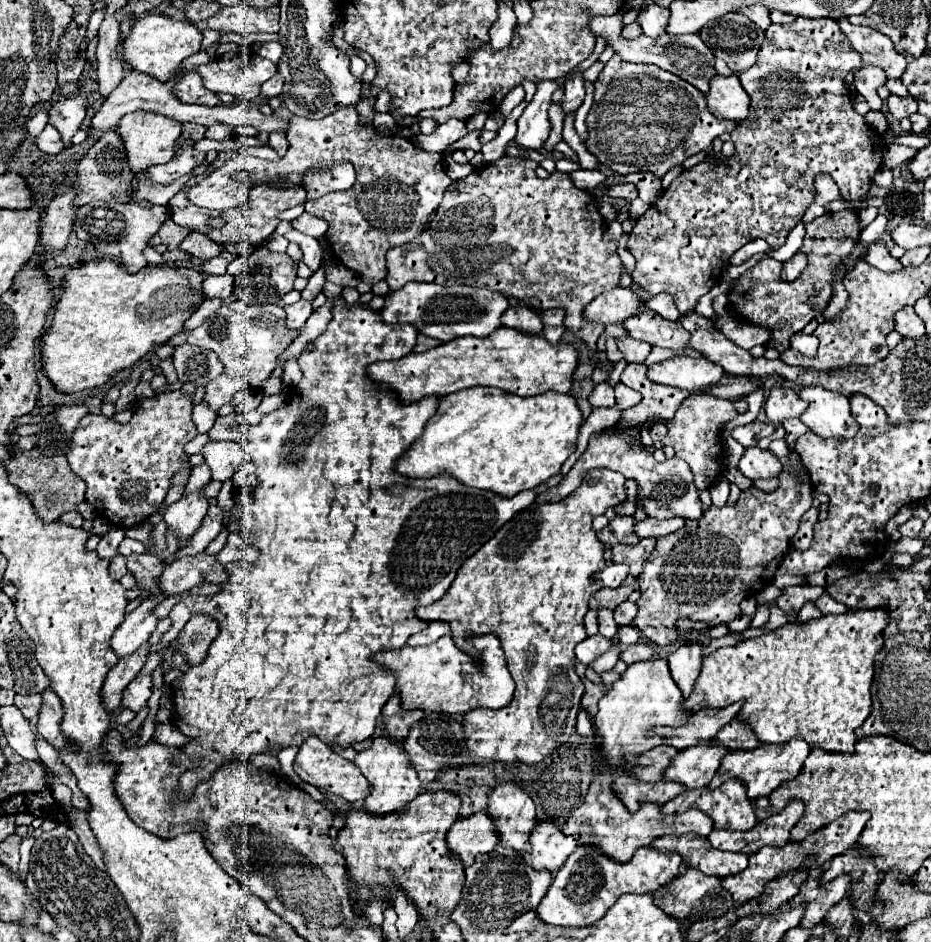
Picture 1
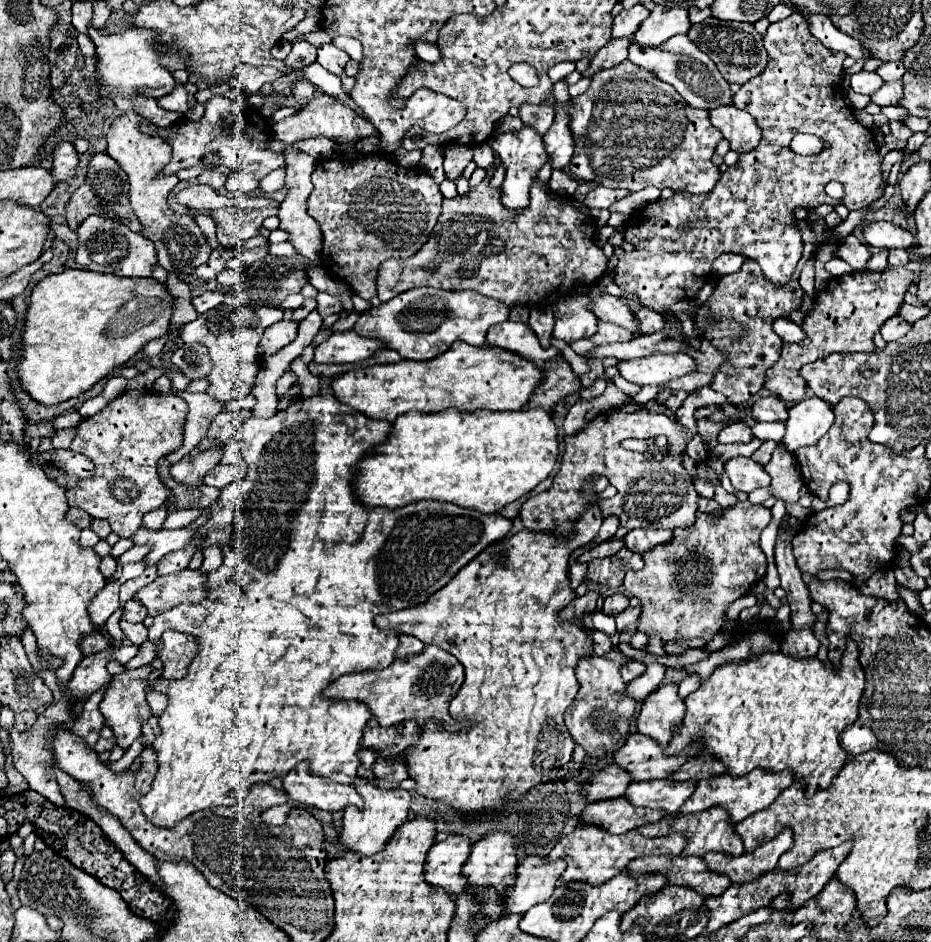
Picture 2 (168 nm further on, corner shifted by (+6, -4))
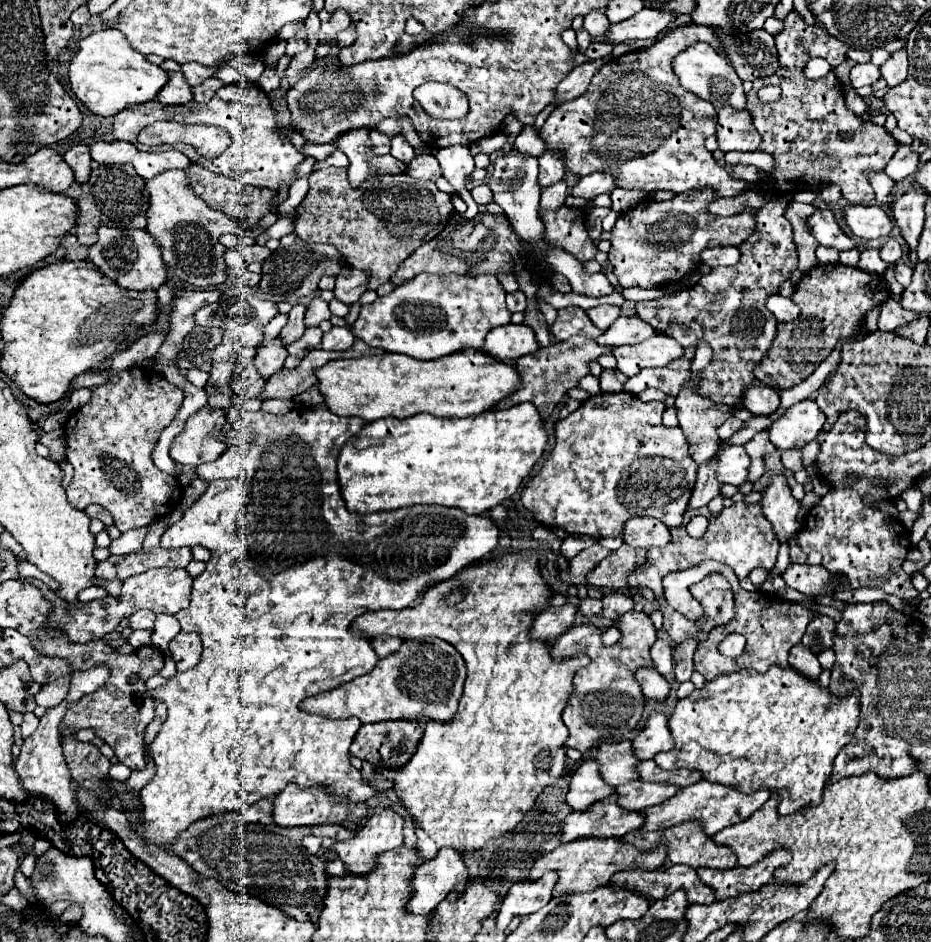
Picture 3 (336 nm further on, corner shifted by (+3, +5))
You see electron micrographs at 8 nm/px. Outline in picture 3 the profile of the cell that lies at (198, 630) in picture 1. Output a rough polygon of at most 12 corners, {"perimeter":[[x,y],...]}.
{"perimeter":[[179,633],[169,643],[177,671],[201,659],[201,637]]}

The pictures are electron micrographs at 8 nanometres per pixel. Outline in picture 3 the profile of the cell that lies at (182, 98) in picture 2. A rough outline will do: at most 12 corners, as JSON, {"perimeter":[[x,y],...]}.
{"perimeter":[[181,71],[169,73],[157,99],[163,105],[183,105],[193,89]]}

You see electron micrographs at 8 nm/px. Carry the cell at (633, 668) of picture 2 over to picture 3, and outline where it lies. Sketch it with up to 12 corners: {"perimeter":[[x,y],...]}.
{"perimeter":[[639,667],[635,679],[647,699],[663,701],[669,683],[655,669]]}

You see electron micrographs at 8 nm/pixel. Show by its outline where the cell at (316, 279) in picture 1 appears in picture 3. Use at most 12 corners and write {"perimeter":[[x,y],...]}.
{"perimeter":[[295,305],[281,331],[285,345],[305,333],[305,305]]}

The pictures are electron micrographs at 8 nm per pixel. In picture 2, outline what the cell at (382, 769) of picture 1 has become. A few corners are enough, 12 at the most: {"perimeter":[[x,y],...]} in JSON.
{"perimeter":[[358,778],[364,810],[344,810],[338,840],[374,856],[408,820],[410,794]]}

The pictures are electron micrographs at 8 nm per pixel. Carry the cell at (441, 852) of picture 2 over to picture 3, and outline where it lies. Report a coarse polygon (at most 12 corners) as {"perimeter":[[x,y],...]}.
{"perimeter":[[445,847],[415,871],[411,913],[433,911],[467,883],[465,857]]}

